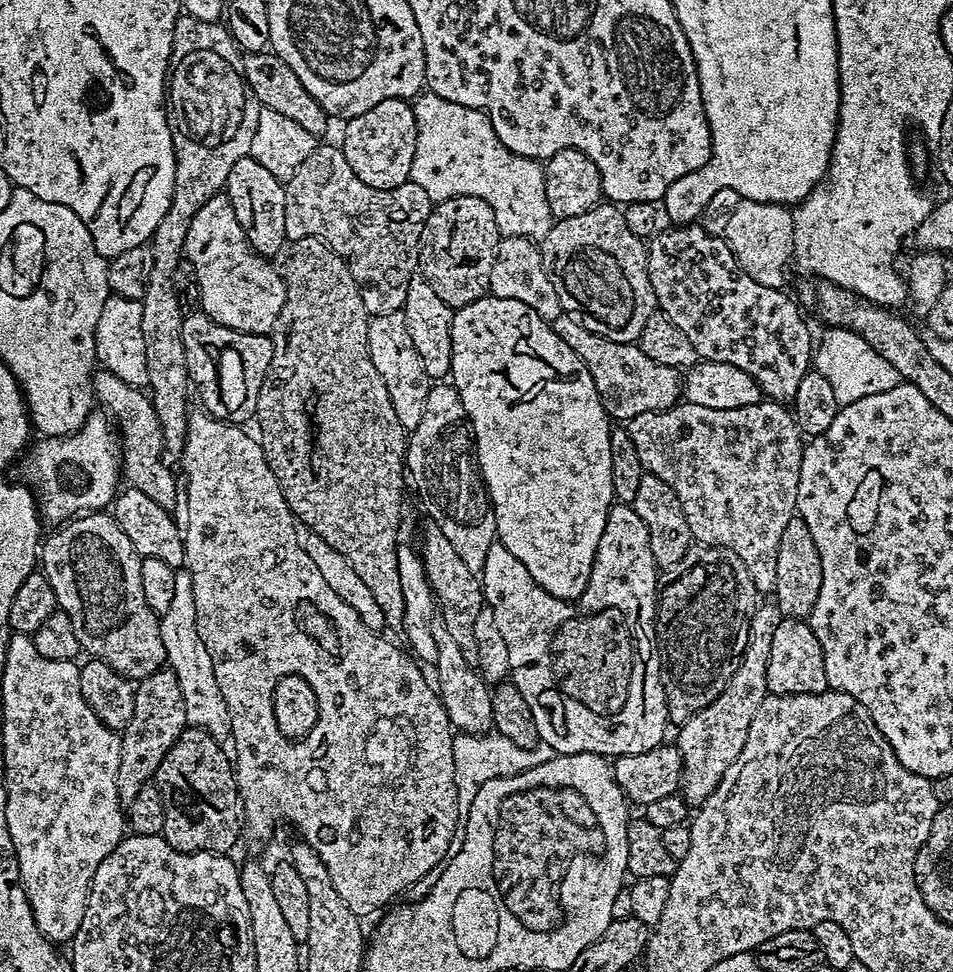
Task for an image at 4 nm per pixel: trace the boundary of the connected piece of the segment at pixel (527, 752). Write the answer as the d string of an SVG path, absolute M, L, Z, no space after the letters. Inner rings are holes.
M495 730L483 734L461 732L453 735L452 745L456 766L456 801L462 814L467 814L474 802L474 794L478 794L478 790L486 786L486 782L494 782L494 778L510 778L514 774L522 774L534 766L542 766L542 762L552 759L554 755L548 744L541 742L534 748L523 748Z

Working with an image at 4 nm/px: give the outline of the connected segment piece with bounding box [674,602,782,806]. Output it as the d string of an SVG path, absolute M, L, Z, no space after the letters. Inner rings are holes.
M761 603L757 607L752 614L752 619L748 622L748 645L740 656L738 670L734 670L734 674L726 682L722 694L718 694L718 698L714 698L714 702L710 702L700 711L692 713L691 718L679 725L680 737L674 740L674 744L682 754L684 763L682 795L689 805L699 806L706 798L710 798L710 794L714 794L714 790L718 786L718 782L722 782L726 770L730 770L730 766L736 761L738 754L742 754L742 746L746 746L746 734L750 734L750 722L754 722L754 714L758 714L758 706L762 706L762 702L770 694L766 682L766 666L770 662L770 642L774 642L774 630L780 625L781 619L780 610L775 603Z

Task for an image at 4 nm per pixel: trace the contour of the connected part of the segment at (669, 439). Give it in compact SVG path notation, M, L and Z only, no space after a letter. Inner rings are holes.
M767 398L761 399L759 404L738 406L738 410L710 410L710 406L680 402L675 408L638 414L627 421L626 427L630 438L634 438L644 471L662 478L662 482L678 494L693 541L734 550L746 570L750 570L757 593L775 593L778 542L782 539L782 530L786 530L786 522L790 522L796 512L798 474L802 470L806 443L795 415L783 403Z

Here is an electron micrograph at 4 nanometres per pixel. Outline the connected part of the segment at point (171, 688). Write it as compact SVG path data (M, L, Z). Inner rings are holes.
M160 668L136 684L134 715L120 736L122 762L118 768L118 790L121 804L128 805L137 796L138 790L150 783L162 758L170 746L178 742L187 727L189 723L186 718L186 702L182 702L182 686L178 684L178 678L171 668Z

